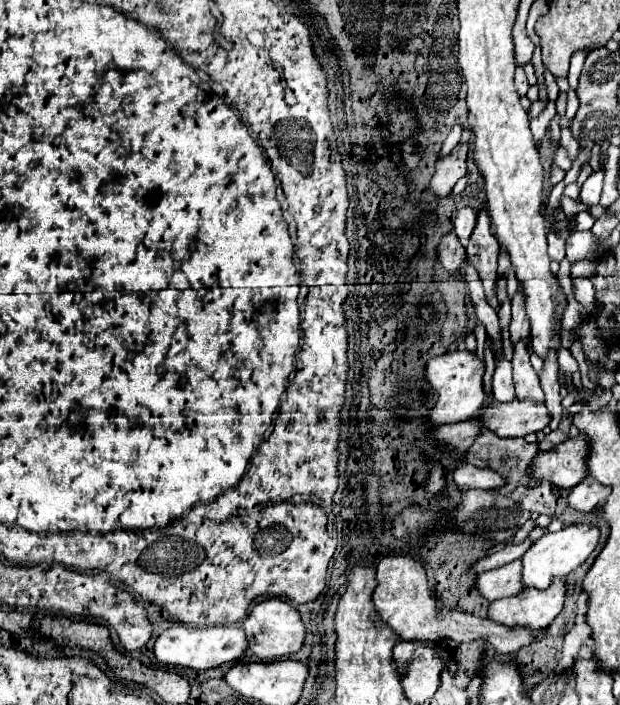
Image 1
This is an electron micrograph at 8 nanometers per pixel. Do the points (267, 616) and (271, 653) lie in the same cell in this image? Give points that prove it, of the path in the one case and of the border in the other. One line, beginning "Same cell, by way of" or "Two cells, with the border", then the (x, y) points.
Same cell, by way of (272, 635)

